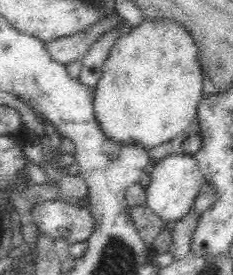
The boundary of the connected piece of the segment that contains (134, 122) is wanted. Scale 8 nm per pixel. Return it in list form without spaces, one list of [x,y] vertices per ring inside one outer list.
[[[149,21],[130,27],[110,49],[100,79],[94,88],[92,107],[96,122],[106,138],[116,144],[142,146],[148,151],[157,145],[168,143],[182,135],[197,117],[196,107],[203,95],[202,66],[197,59],[194,38],[182,25],[174,21]]]

